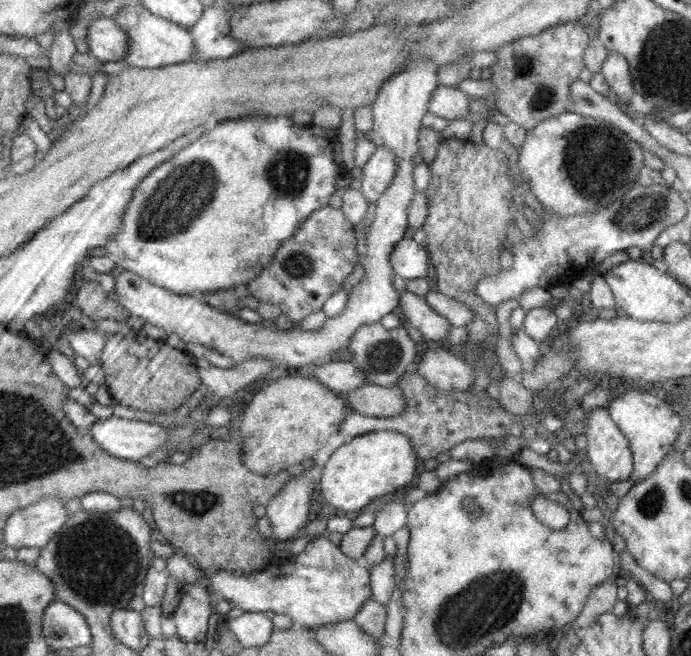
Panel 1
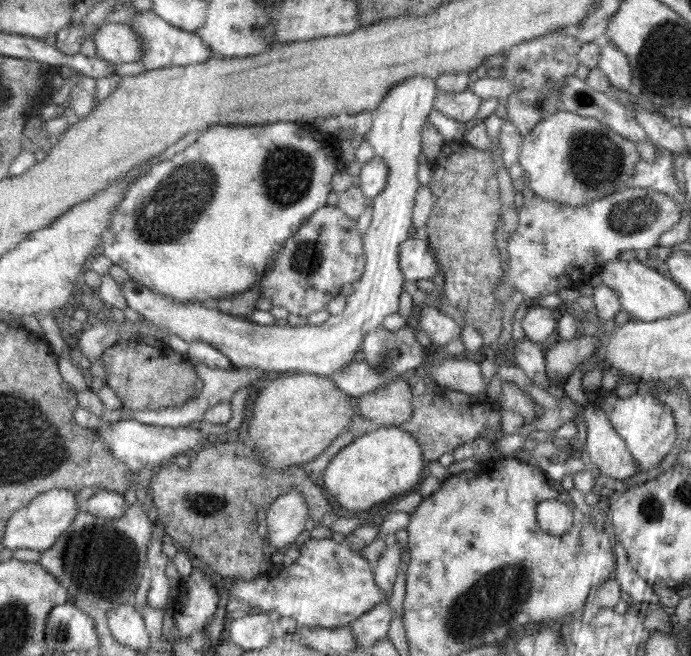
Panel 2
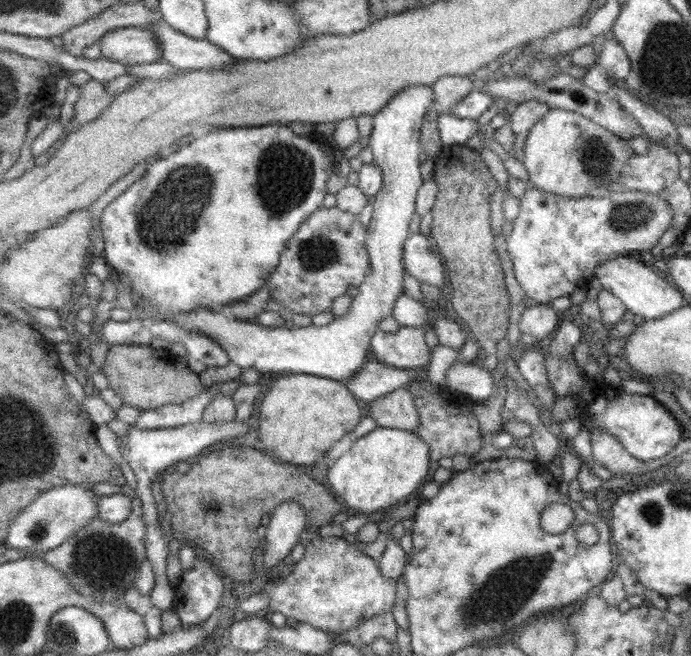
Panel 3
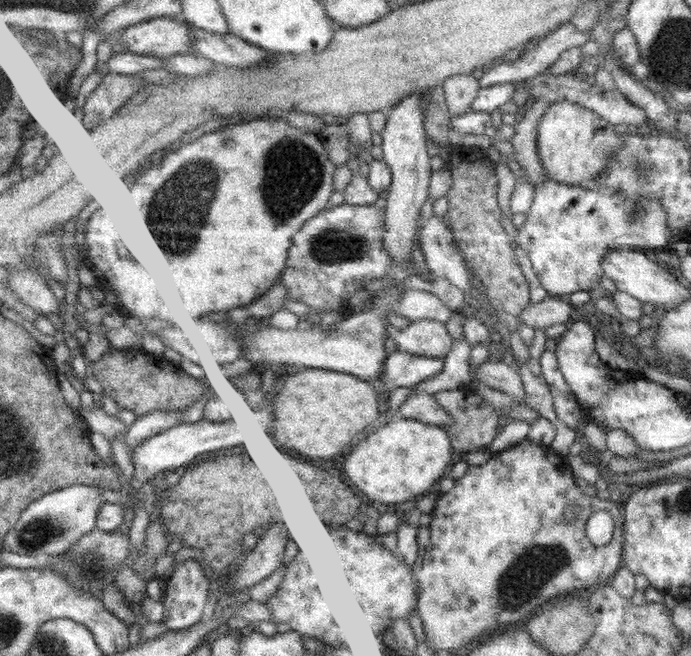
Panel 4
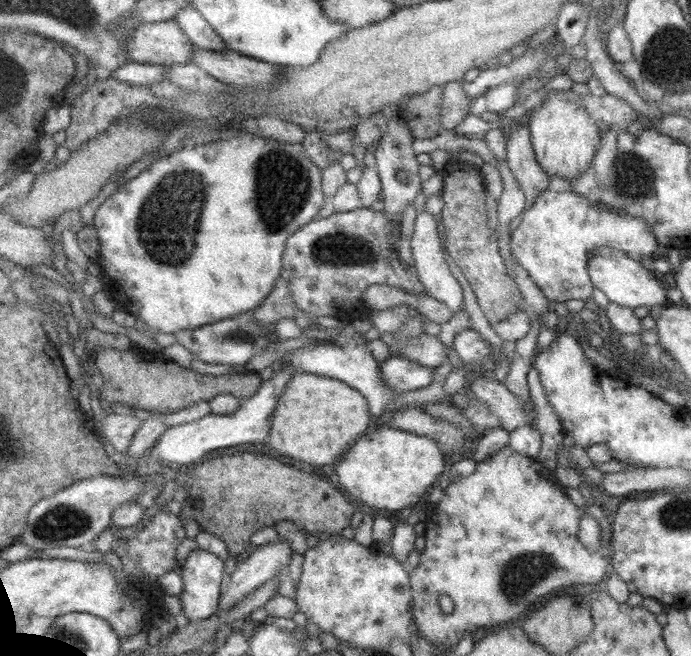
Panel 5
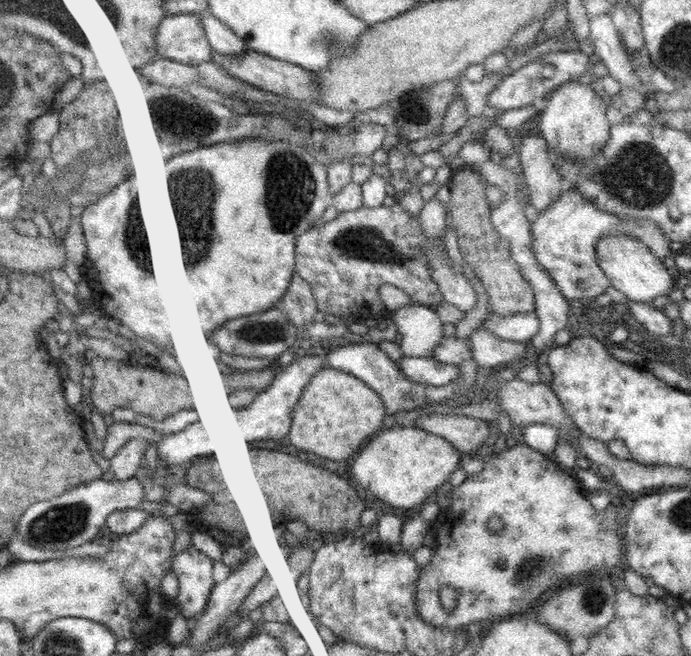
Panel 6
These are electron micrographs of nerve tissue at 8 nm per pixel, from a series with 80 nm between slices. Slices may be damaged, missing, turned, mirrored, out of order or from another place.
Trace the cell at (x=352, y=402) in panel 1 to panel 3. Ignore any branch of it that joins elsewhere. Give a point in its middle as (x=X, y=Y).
(x=397, y=410)

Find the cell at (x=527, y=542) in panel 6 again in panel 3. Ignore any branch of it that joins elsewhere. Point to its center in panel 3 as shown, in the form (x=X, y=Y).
(x=479, y=565)

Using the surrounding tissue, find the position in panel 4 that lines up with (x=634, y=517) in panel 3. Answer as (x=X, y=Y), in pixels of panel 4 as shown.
(x=646, y=510)

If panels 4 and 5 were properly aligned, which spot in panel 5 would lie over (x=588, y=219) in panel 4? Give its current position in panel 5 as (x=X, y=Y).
(x=579, y=224)

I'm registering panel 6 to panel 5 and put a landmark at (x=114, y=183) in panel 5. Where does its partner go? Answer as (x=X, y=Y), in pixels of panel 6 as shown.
(x=101, y=188)

